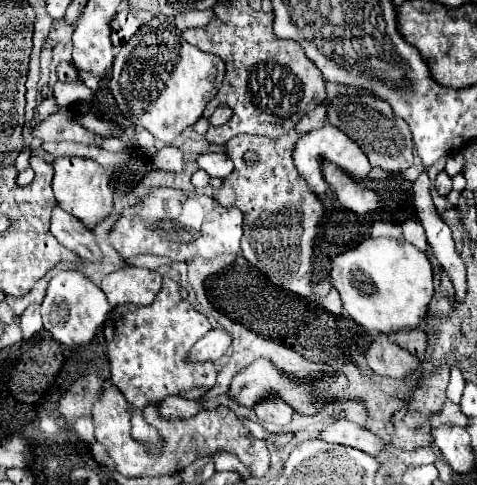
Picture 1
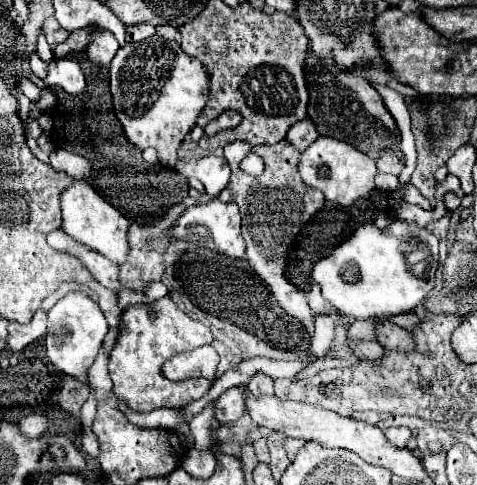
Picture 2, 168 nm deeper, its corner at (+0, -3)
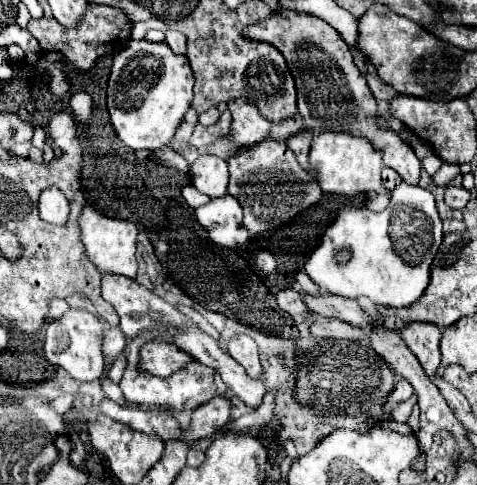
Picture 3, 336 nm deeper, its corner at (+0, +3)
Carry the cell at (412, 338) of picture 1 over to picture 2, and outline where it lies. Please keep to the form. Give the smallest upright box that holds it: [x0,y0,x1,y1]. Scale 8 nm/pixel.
[374,318,414,348]

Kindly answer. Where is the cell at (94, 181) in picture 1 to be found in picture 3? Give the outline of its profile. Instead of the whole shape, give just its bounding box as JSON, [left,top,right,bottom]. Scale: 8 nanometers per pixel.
[78,204,138,278]

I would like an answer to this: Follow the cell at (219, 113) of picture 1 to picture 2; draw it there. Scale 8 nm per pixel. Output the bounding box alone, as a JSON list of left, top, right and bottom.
[204,110,242,136]

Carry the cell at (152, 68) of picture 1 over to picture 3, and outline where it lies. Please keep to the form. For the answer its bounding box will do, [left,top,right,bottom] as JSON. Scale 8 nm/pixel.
[108,40,194,150]

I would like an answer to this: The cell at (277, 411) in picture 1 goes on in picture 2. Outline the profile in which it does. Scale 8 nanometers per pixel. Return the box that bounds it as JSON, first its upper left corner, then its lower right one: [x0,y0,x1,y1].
[248,372,274,396]

